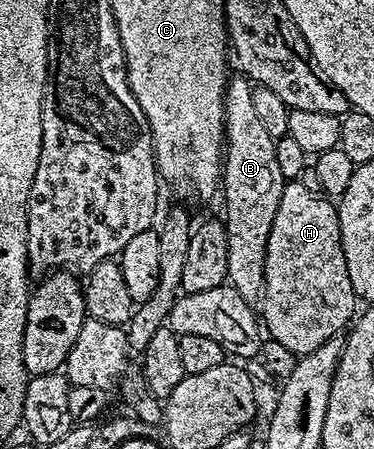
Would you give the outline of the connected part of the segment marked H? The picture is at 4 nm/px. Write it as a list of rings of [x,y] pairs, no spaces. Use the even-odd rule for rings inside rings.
[[[301,180],[291,181],[280,195],[276,223],[272,225],[272,235],[268,237],[266,292],[260,305],[260,315],[269,340],[280,343],[280,347],[288,347],[288,351],[295,355],[316,351],[316,347],[328,343],[328,339],[339,336],[351,324],[356,304],[352,279],[348,279],[348,263],[344,261],[335,202],[302,184]]]

